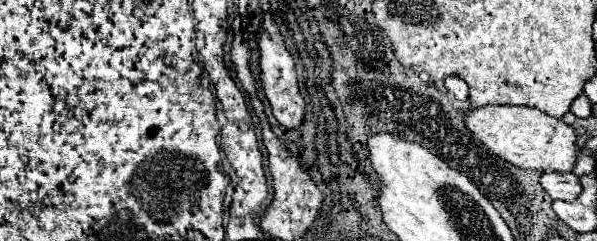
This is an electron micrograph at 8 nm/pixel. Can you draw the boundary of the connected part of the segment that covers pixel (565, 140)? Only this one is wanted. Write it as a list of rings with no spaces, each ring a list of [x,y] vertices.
[[[484,105],[468,107],[464,113],[464,125],[474,139],[484,143],[494,155],[522,169],[558,171],[570,173],[578,155],[576,133],[562,119],[548,117],[540,109],[532,107],[508,107],[508,105]]]

